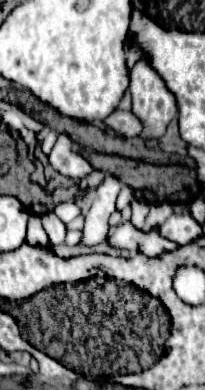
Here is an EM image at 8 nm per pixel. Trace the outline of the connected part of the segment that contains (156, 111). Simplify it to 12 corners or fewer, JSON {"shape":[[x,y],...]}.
{"shape":[[142,55],[130,71],[144,137],[162,137],[176,97]]}

